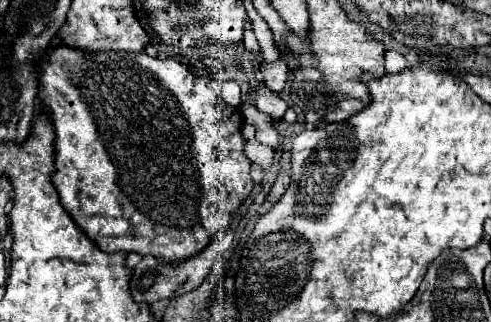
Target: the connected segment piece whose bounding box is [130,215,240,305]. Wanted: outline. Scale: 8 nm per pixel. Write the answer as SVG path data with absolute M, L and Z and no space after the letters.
M234 215L232 219L232 225L226 229L226 231L220 231L210 247L206 247L206 251L202 251L202 255L196 255L194 259L188 259L186 263L178 263L178 267L166 267L164 263L158 263L158 259L154 257L142 257L142 261L136 265L134 269L134 275L130 279L130 293L132 293L132 299L136 303L146 303L146 305L152 305L154 301L158 299L174 299L178 295L184 295L192 289L196 289L204 277L208 275L212 263L222 255L226 253L230 247L232 247L232 239L234 239L234 231L238 229L238 221L240 221L240 215Z

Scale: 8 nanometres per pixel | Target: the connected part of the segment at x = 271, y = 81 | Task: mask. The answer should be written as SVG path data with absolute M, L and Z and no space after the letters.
M276 61L272 65L260 65L260 71L262 71L270 91L274 91L274 93L284 91L284 85L288 81L288 67L282 61Z

